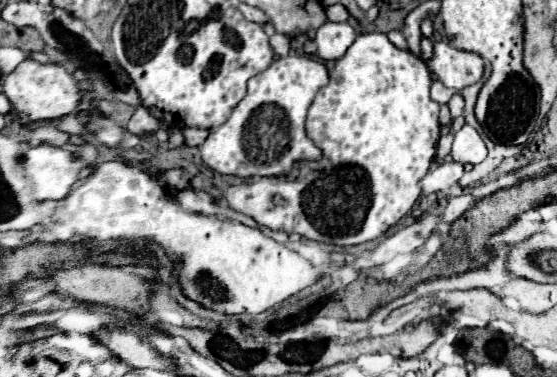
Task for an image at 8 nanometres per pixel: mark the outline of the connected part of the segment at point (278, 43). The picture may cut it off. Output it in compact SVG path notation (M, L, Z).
M273 34L271 36L271 48L275 50L277 56L287 56L291 50L291 40L285 34Z

